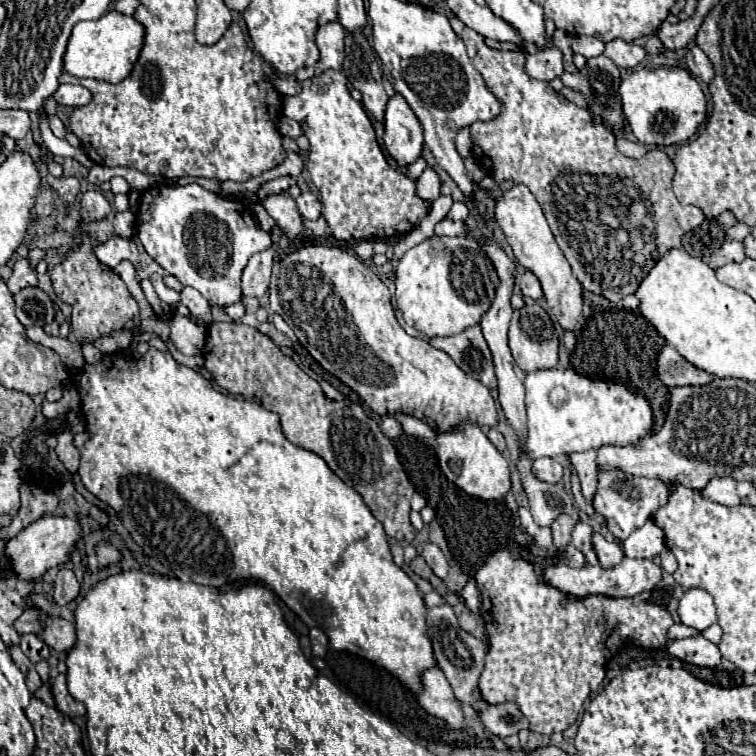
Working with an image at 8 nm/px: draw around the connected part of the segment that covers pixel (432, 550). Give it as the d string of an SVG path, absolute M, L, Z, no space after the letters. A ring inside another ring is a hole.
M428 543L424 545L424 551L422 551L422 557L426 559L426 563L430 565L430 569L440 577L440 579L446 579L448 575L448 567L446 567L446 557L442 555L440 547L434 545L434 543Z

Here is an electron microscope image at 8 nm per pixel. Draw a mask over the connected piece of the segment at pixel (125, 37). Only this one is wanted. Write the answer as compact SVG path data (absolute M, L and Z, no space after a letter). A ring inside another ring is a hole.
M108 11L100 19L76 23L64 55L64 71L74 77L94 77L108 83L126 79L140 55L144 43L144 27L132 15Z

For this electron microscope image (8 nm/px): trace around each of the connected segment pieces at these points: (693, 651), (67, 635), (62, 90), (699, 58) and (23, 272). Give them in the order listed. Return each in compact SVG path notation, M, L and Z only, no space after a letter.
M702 635L688 637L682 641L670 641L666 645L666 653L674 655L682 661L700 665L700 667L718 667L722 663L722 655L720 655L718 645L704 639Z
M46 617L40 639L52 649L68 653L76 643L76 627L74 623L64 621L60 617Z
M60 85L58 91L54 93L54 99L56 103L66 107L82 107L90 103L92 93L82 85Z
M694 47L694 49L688 49L686 51L686 65L690 69L690 73L698 79L702 79L704 83L710 83L714 79L714 69L712 69L712 63L710 59L704 55L702 49Z
M20 257L16 263L14 263L14 271L12 271L12 277L8 279L8 289L10 289L10 293L14 295L14 293L18 293L20 289L24 289L26 285L28 287L34 287L38 283L38 279L36 279L36 273L34 273L34 269L30 267L30 263L28 263L28 259L24 259L24 257Z

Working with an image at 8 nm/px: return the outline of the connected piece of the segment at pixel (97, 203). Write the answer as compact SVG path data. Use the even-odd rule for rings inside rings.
M90 189L80 199L80 217L84 223L88 221L102 221L112 211L110 203L104 199L104 195L96 189Z

